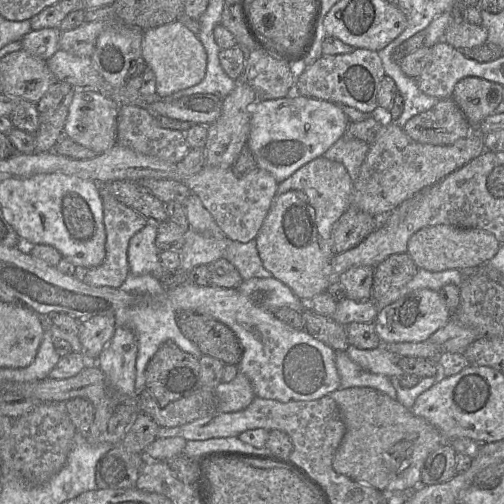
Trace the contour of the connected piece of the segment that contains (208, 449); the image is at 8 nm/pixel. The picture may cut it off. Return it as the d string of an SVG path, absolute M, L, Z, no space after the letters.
M225 437L201 441L187 441L184 448L184 454L188 457L195 458L196 460L201 460L211 454L230 450L266 454L272 453L267 451L266 448L253 447L252 445L241 441L238 437Z

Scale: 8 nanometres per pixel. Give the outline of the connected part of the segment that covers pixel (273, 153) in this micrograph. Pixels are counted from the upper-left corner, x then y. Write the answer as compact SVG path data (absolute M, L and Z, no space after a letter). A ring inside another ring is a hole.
M291 93L284 98L261 100L255 103L251 109L250 131L246 146L254 156L257 167L269 172L280 183L303 165L323 156L333 144L345 135L349 123L349 119L340 105Z

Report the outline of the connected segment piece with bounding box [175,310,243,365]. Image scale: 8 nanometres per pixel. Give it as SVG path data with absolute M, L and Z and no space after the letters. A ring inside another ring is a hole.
M176 310L176 323L182 334L193 342L205 356L238 365L243 347L236 334L225 324L209 316L188 310Z

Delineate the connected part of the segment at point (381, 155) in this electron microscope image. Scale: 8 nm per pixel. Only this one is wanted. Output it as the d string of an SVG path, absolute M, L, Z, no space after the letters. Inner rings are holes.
M382 118L382 128L369 144L359 176L353 182L351 206L376 218L382 218L403 201L466 165L485 150L484 136L481 133L471 132L451 145L421 144L411 139L403 127Z

